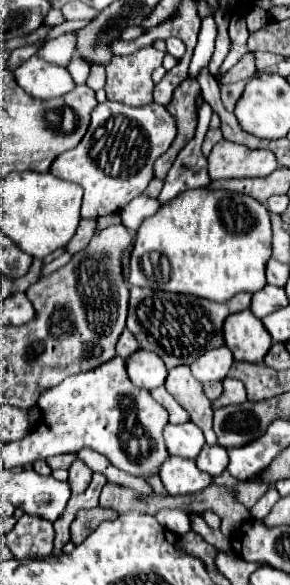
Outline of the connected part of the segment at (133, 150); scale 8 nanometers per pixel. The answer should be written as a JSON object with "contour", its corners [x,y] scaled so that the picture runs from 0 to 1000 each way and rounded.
{"contour":[[[359,173],[324,183],[317,190],[317,207],[283,234],[283,241],[248,255],[193,268],[193,275],[172,285],[172,296],[200,306],[228,306],[248,313],[269,313],[290,320],[290,347],[283,347],[283,371],[352,371],[400,364],[428,357],[462,337],[490,333],[490,326],[510,320],[524,299],[524,282],[531,275],[572,262],[572,255],[593,248],[607,234],[607,207],[586,197],[586,190],[545,176],[517,176],[497,183],[448,183],[428,176],[393,176],[393,173]]]}

